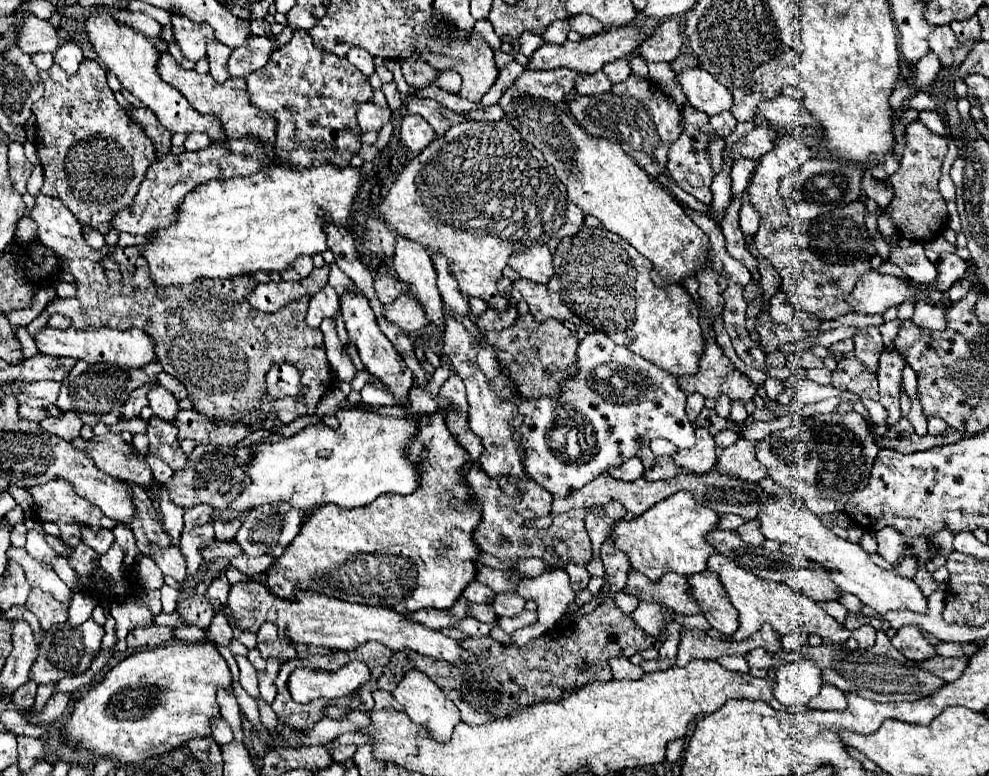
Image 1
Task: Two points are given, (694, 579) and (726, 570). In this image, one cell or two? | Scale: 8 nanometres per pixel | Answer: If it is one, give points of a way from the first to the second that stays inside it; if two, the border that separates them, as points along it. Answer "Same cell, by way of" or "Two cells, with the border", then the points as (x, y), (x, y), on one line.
Two cells, with the border (707, 569), (719, 577), (722, 587), (729, 595), (731, 604), (735, 606), (739, 613), (738, 630), (732, 636), (727, 636)

